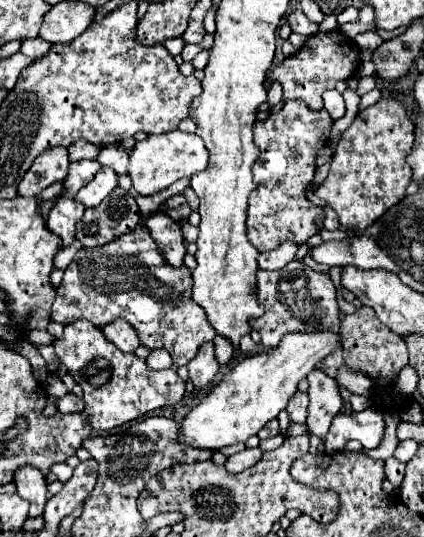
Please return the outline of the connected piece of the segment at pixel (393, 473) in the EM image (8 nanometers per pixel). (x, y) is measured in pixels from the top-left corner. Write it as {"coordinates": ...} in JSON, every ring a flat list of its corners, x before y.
{"coordinates":[[389,457,385,461,385,475,387,475,387,479,391,481,393,487,401,487,403,475,405,475,405,463,397,461,395,457]]}

